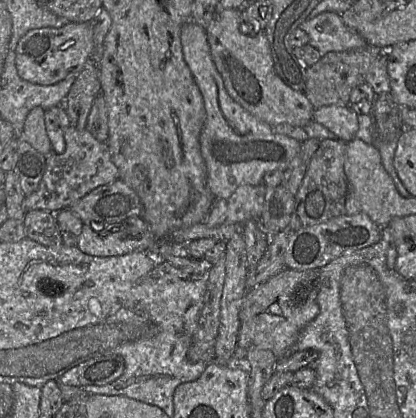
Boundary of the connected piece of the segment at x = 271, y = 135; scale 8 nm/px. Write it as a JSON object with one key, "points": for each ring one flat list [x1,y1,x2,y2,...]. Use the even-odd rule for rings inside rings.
{"points":[[192,20,187,21,180,31,182,53,204,102,205,120,200,134,200,150,207,170,207,186,216,199,227,198,240,185,263,183,265,173,273,170,284,171,300,153,301,142,294,138,275,133,273,126,256,118,228,94,222,76,218,72,210,53,205,29]]}

